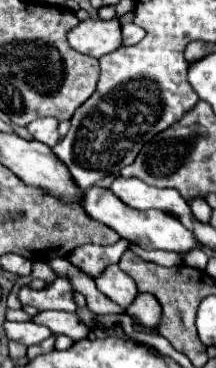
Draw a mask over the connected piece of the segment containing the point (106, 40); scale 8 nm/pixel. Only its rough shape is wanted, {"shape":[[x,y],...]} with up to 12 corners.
{"shape":[[82,20],[66,38],[92,58],[122,44],[118,20]]}

